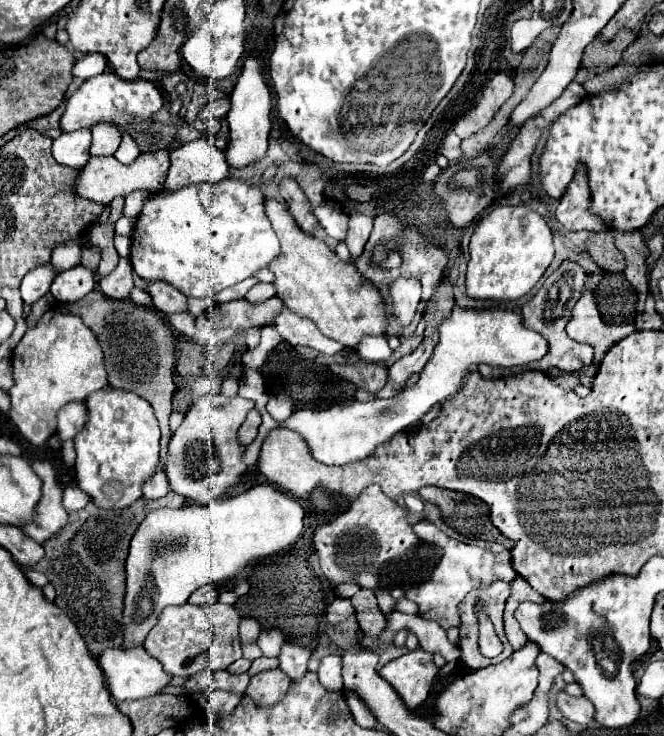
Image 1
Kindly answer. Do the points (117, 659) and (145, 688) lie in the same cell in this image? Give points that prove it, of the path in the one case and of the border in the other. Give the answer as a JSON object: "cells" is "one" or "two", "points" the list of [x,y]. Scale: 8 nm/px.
{"cells":"one","points":[[132,674]]}

